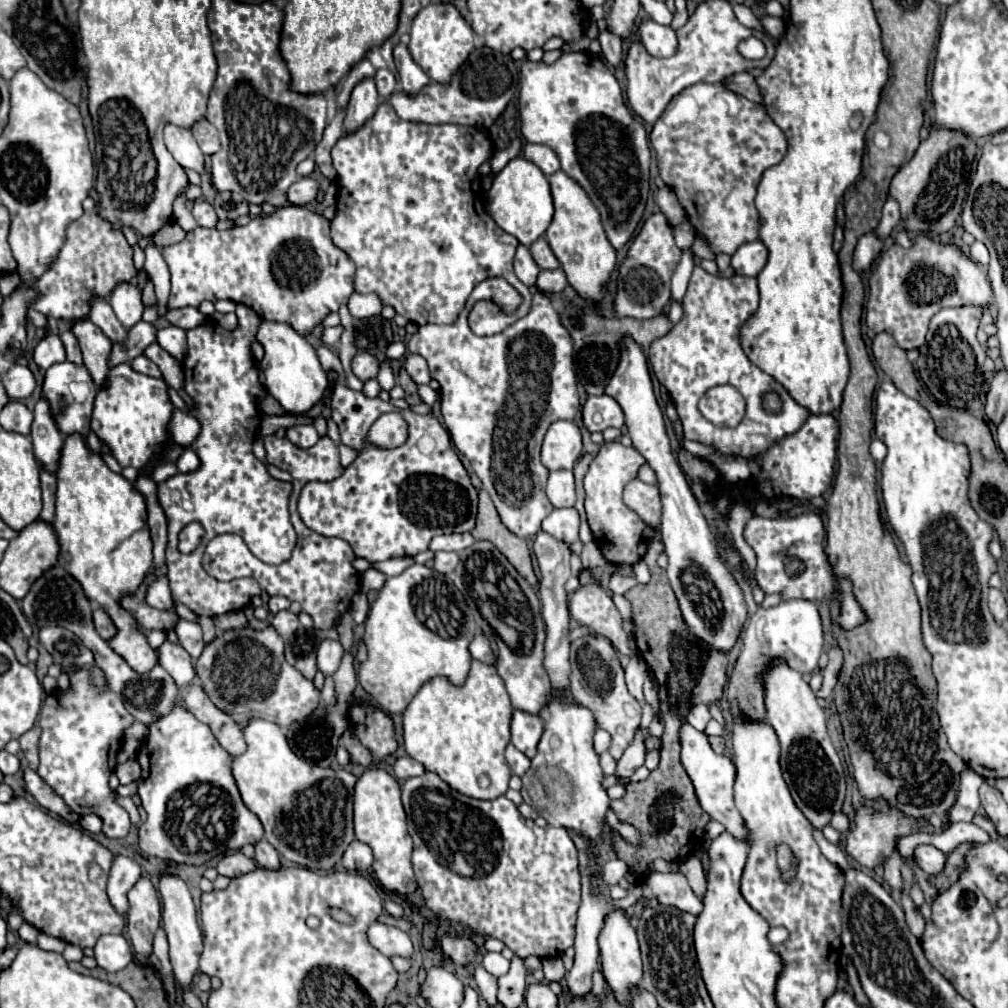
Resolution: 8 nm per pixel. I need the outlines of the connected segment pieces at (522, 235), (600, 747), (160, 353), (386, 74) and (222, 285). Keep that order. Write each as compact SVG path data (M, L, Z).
M524 157L510 159L508 165L492 181L492 187L488 191L488 213L500 229L514 235L522 245L530 247L540 235L546 233L554 215L546 175L542 175L542 171L538 171L538 167Z
M598 731L598 733L594 735L594 751L600 755L600 753L604 753L608 747L610 747L610 735L604 733L604 731Z
M150 343L150 347L146 347L144 355L160 367L160 371L162 371L162 375L164 375L164 381L166 381L170 387L182 389L182 385L184 385L182 365L180 365L170 353L166 353L158 343Z
M380 69L374 77L374 83L376 83L376 89L378 89L378 95L382 99L388 99L392 93L394 93L394 87L396 87L396 79L394 75L388 71L388 69Z
M286 205L286 207L278 207L272 215L258 215L258 217L252 217L248 225L244 227L230 227L226 231L220 231L220 229L206 229L206 227L196 227L194 231L190 231L184 241L176 243L176 245L170 245L170 247L164 247L162 249L162 255L164 255L164 261L168 263L170 267L170 275L172 275L172 291L170 291L170 301L168 301L168 309L180 309L180 307L188 307L188 305L194 305L198 307L204 299L208 301L218 301L218 299L230 299L234 303L242 303L250 309L254 309L262 319L268 319L268 321L284 321L284 323L290 323L300 335L310 335L314 325L318 325L328 313L332 311L338 311L340 305L348 303L348 297L354 293L354 263L350 261L350 257L338 249L332 239L330 239L330 223L326 217L322 215L314 215L312 209L308 207L300 207L300 205Z

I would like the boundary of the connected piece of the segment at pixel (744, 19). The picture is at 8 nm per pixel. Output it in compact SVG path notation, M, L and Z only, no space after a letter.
M737 4L733 6L733 10L740 23L742 23L745 26L753 24L753 26L746 26L746 27L761 31L765 33L768 37L770 37L770 35L768 35L768 33L764 30L764 28L760 24L759 19L754 15L754 13L749 7L743 4Z

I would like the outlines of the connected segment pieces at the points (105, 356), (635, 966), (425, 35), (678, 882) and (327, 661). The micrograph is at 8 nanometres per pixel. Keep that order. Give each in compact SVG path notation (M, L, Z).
M80 319L72 325L72 333L76 335L84 365L90 371L94 383L99 389L104 385L104 379L108 377L108 360L112 349L112 342L90 319Z
M612 911L612 913L608 913L606 923L604 923L602 931L600 931L598 943L600 943L602 975L604 975L606 983L612 987L614 997L624 1005L626 1001L630 1001L628 987L642 981L642 959L640 959L640 947L638 947L636 931L632 929L632 925L626 919L624 911Z
M430 3L420 9L412 23L412 41L408 43L412 59L426 71L432 81L448 83L452 73L468 59L474 49L474 31L460 15L460 11L452 3Z
M652 873L642 883L644 897L656 897L664 905L674 905L680 911L698 915L702 911L702 901L690 889L686 877L682 873Z
M332 639L322 641L322 645L318 647L318 657L316 657L318 669L324 675L334 675L334 671L338 669L338 665L342 661L342 653L344 653L344 649L342 649L340 641L332 641Z

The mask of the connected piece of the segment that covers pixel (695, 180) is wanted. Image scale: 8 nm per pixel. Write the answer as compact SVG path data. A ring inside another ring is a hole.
M698 83L698 85L684 89L682 93L694 97L698 105L698 113L694 113L694 119L682 113L678 115L680 119L678 123L670 123L670 111L676 101L672 99L672 103L666 107L662 117L654 123L650 131L650 143L652 143L652 149L656 151L658 171L660 171L662 181L676 193L696 233L708 239L714 253L732 255L740 245L758 239L760 219L758 219L758 209L754 207L756 187L760 183L762 173L768 167L774 167L776 163L780 163L782 157L786 155L786 147L788 147L786 137L782 129L766 115L766 111L760 105L744 99L742 95L732 93L722 83L718 85Z

